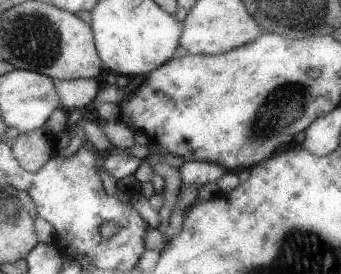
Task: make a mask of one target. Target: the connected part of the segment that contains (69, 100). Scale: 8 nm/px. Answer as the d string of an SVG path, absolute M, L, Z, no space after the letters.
M93 78L69 81L53 79L53 88L59 96L59 106L68 113L76 108L83 111L85 106L88 106L95 99L99 90L99 83Z

